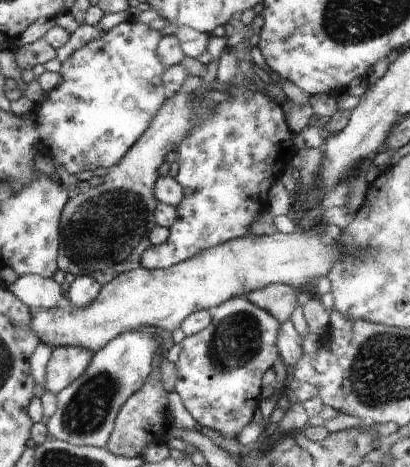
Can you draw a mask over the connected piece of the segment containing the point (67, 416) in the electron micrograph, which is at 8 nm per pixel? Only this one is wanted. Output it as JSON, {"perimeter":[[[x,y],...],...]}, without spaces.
{"perimeter":[[[128,331],[120,333],[114,340],[105,344],[104,348],[96,351],[91,356],[90,364],[86,367],[84,374],[57,394],[57,409],[53,416],[45,420],[50,437],[72,443],[77,447],[105,447],[118,411],[148,378],[156,349],[157,344],[152,334],[147,336],[139,331]]]}

